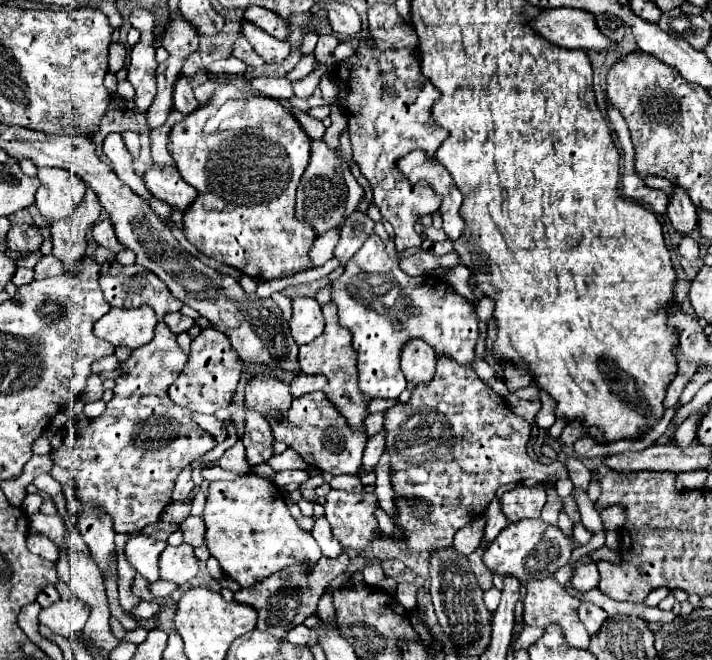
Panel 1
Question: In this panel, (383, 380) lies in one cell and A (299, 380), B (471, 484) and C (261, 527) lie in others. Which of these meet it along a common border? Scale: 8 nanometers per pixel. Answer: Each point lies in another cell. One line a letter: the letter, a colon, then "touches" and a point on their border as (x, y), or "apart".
A: apart
B: touches (475, 374)
C: apart

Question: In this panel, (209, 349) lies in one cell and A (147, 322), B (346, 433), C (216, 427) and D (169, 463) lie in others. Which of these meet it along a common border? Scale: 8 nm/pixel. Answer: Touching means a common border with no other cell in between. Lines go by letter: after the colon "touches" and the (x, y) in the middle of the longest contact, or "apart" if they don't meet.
A: apart
B: apart
C: touches (204, 413)
D: touches (172, 383)

